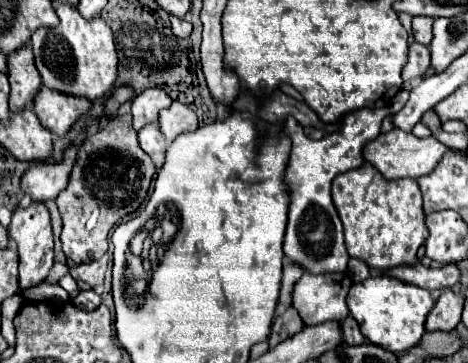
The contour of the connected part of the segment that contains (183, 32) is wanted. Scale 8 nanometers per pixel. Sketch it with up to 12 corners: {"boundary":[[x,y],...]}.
{"boundary":[[171,17],[175,37],[189,37],[193,27],[185,19]]}

